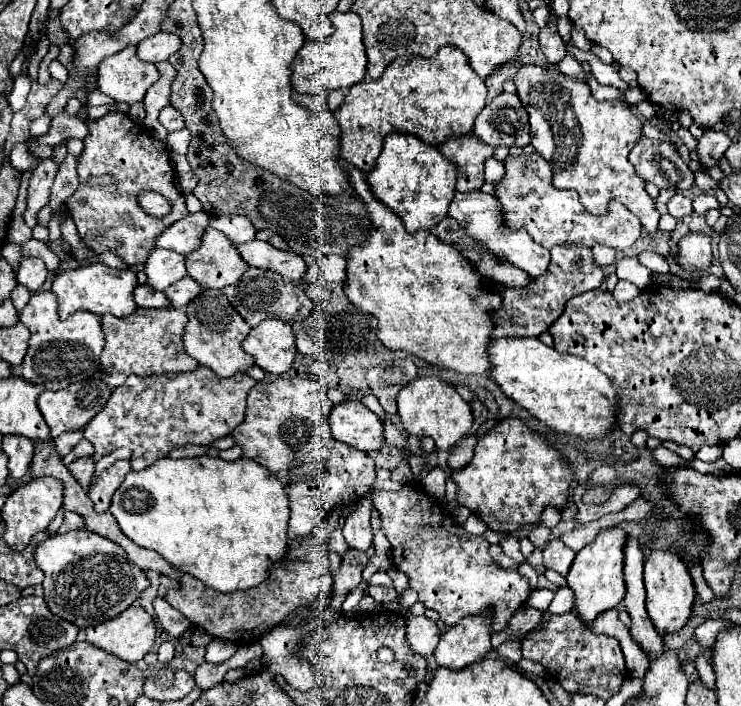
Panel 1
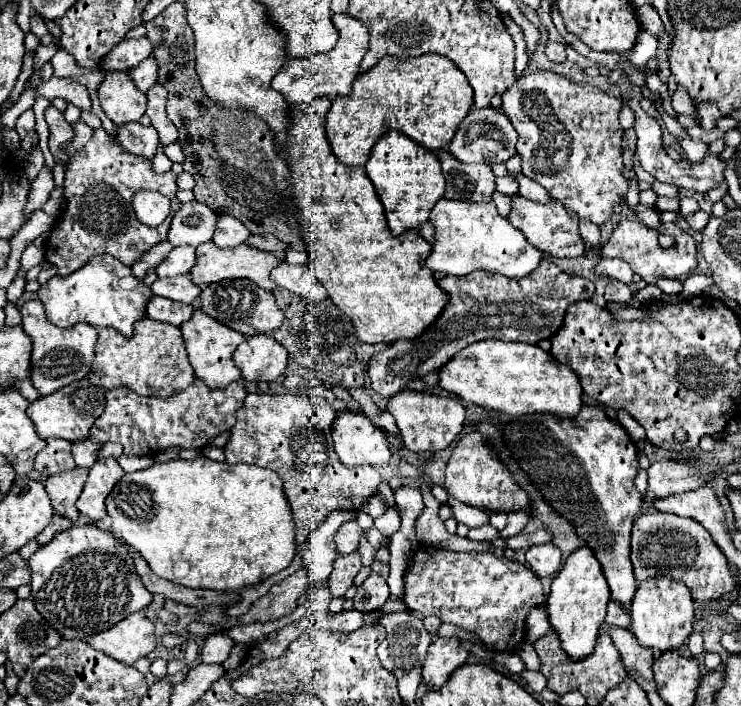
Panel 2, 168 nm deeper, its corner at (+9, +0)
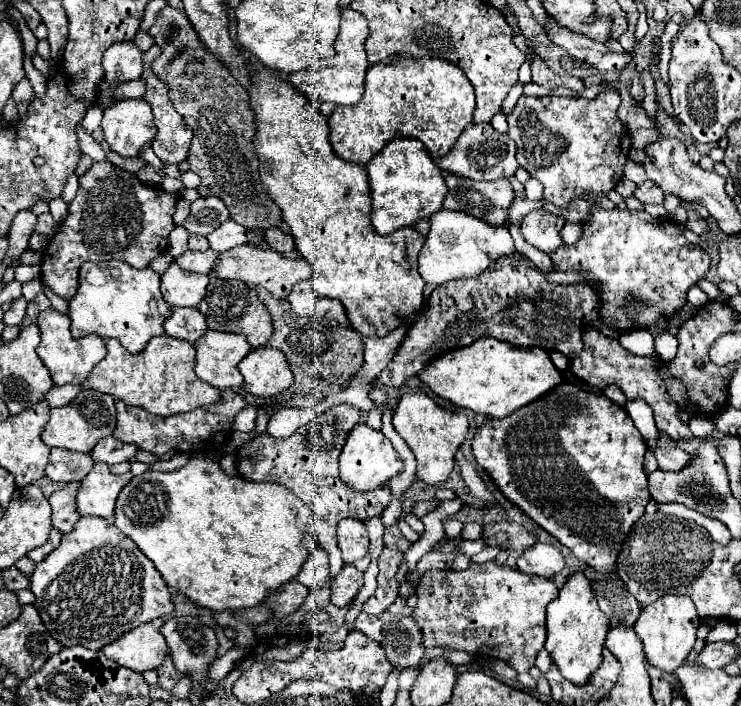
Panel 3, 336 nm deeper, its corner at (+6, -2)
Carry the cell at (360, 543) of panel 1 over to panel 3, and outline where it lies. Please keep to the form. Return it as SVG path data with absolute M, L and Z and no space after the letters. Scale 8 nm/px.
M342 520L338 524L338 546L342 550L344 562L356 562L368 554L370 538L364 522L360 520Z

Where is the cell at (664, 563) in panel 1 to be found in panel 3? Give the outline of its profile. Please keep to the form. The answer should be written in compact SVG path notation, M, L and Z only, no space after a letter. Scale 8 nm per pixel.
M664 596L640 612L634 630L644 642L648 662L664 672L674 672L680 664L684 664L690 650L694 648L698 626L700 616L696 614L696 608L688 596Z

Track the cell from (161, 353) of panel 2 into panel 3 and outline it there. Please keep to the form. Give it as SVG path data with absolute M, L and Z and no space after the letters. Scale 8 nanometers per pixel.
M156 336L148 342L144 352L132 356L118 340L108 340L106 358L88 374L88 386L110 394L130 406L146 408L156 416L174 416L180 412L192 412L196 408L216 404L220 400L220 390L198 380L194 372L196 348L190 342L176 340L170 336Z

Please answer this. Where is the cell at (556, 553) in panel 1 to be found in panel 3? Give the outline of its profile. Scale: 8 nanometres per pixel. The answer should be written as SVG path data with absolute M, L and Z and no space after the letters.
M538 542L518 558L516 568L524 574L552 578L564 568L564 556L556 546Z

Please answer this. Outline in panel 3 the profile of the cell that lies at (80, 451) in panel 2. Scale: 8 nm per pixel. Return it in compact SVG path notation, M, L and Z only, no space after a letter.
M108 436L96 444L96 448L92 450L90 456L94 462L104 462L104 464L112 466L112 464L118 464L124 460L134 460L138 450L140 448L136 448L136 444L124 444L124 442L116 440L114 436Z

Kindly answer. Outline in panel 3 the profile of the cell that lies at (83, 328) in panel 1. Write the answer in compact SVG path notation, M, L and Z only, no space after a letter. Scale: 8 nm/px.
M48 308L38 314L38 328L42 332L42 342L38 346L38 356L44 362L44 366L50 370L52 380L56 386L62 384L84 384L86 376L92 372L92 368L106 356L106 344L100 336L84 336L80 340L72 338L70 334L70 318L66 314L56 312L54 308Z

